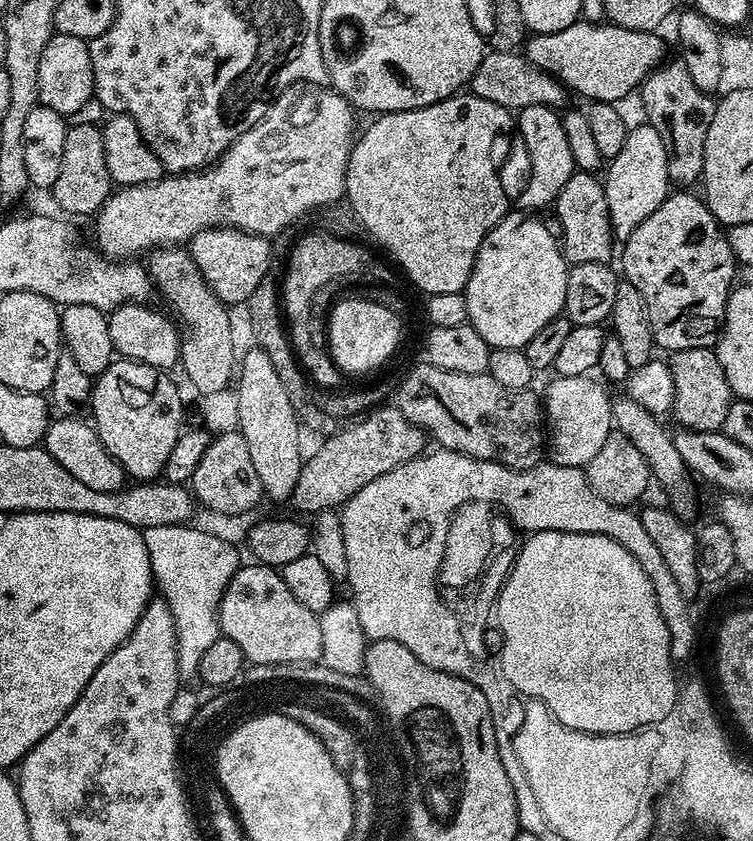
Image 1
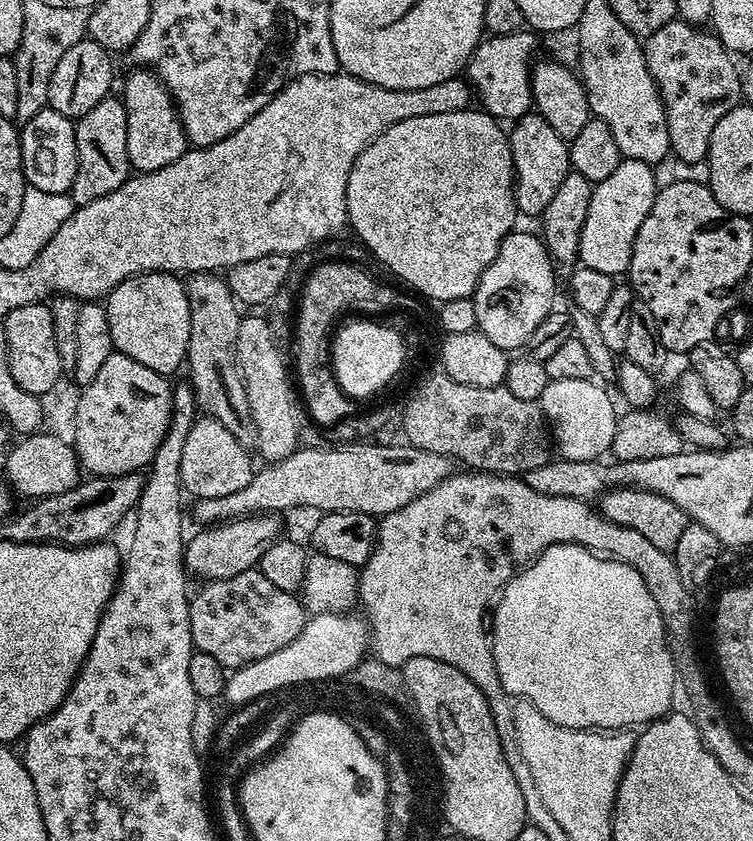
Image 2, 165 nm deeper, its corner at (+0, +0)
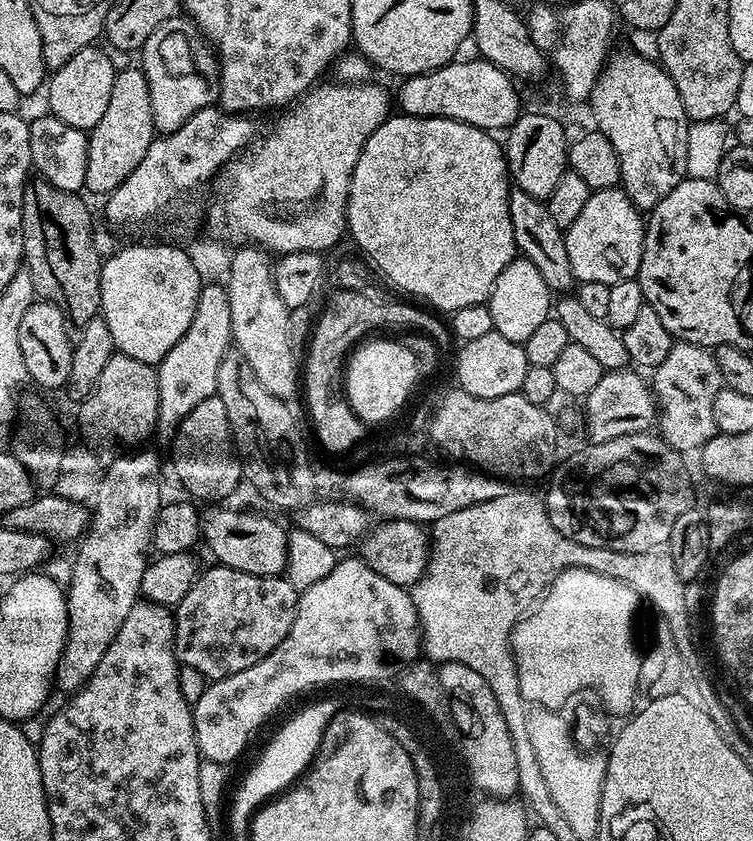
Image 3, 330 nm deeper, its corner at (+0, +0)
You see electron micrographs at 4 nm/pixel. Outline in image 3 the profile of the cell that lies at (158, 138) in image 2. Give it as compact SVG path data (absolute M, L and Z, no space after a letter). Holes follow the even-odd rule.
M177 14L170 17L150 38L146 38L144 47L139 49L138 67L146 78L146 86L150 86L150 114L154 118L157 133L163 134L178 130L182 122L186 122L194 113L209 107L220 99L220 66L214 59L213 49L195 27L190 26L187 15Z

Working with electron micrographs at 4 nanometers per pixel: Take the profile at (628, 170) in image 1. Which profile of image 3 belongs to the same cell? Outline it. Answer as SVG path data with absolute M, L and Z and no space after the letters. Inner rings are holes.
M623 187L598 188L586 202L586 207L580 211L576 221L564 233L566 254L570 257L570 270L576 275L580 284L586 282L602 282L603 284L617 284L623 280L631 280L639 273L644 249L645 217L641 209L634 206L634 202L624 193Z

